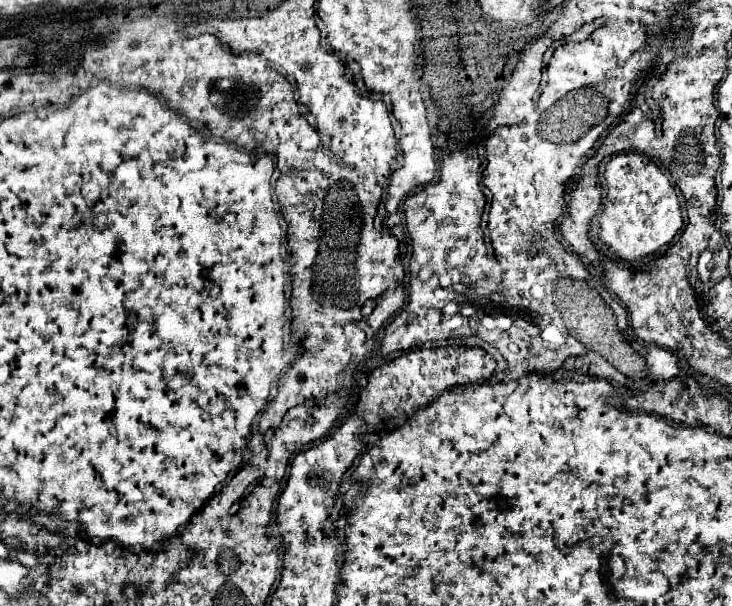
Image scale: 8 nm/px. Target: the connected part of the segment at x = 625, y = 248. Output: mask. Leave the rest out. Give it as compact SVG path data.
M641 153L615 155L605 167L605 179L607 203L599 219L599 237L617 257L629 263L641 261L653 255L659 247L669 245L673 237L681 231L683 215L675 187L651 157Z

